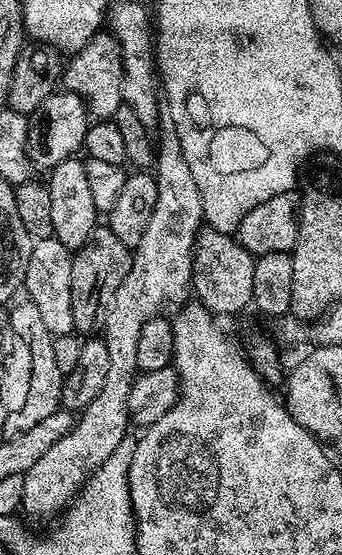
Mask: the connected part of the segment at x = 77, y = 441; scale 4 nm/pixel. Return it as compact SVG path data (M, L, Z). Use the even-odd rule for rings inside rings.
M167 109L161 110L158 120L159 131L154 164L158 201L154 201L154 213L150 213L150 222L146 225L146 233L142 233L142 241L138 241L138 245L132 251L130 273L126 273L122 285L114 289L114 301L110 301L110 309L106 309L106 321L102 332L106 354L110 357L110 369L106 369L106 381L98 397L94 397L94 401L90 401L90 405L86 405L79 412L72 428L62 437L58 437L58 441L54 441L54 445L50 445L50 449L46 449L46 453L42 453L42 457L38 457L32 468L23 474L24 488L20 505L23 514L33 515L36 519L48 519L56 514L59 516L75 499L77 491L100 468L102 461L106 461L106 457L110 457L110 453L114 453L114 449L118 449L118 445L129 434L128 394L132 388L132 380L138 374L138 333L142 331L142 325L146 325L146 321L150 321L155 315L164 315L167 307L179 308L192 291L192 250L196 244L196 234L205 226L202 193L198 193L198 185L194 182L194 173L190 173L190 165L186 165L186 157L182 153L182 141L178 141L174 117L170 117Z

